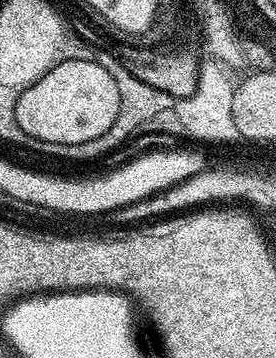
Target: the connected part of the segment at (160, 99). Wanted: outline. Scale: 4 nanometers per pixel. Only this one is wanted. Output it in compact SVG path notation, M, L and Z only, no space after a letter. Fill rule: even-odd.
M103 49L101 54L105 57L105 60L101 62L102 68L106 68L106 72L110 72L110 76L114 76L114 84L118 84L118 96L120 97L118 116L114 120L114 124L110 128L106 128L106 132L102 132L102 136L94 136L94 140L86 140L83 144L47 143L46 150L52 158L69 158L72 162L78 161L79 158L84 162L92 162L95 158L104 158L111 150L118 149L127 138L134 137L138 132L140 134L155 115L174 106L174 100L166 92L152 88L150 84L138 80L138 77L134 76L134 72L128 71L111 49Z

